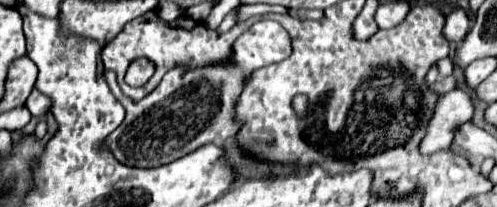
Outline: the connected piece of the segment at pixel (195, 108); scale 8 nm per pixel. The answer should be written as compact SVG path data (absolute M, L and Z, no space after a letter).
M259 20L235 40L233 56L227 62L191 70L175 66L163 76L155 92L139 102L133 102L121 92L113 72L105 72L113 96L127 110L121 126L107 136L107 148L125 166L157 168L179 160L205 144L223 144L243 126L243 122L235 118L235 102L239 102L239 94L243 92L247 78L255 70L281 62L289 56L291 36L287 30L273 20Z

